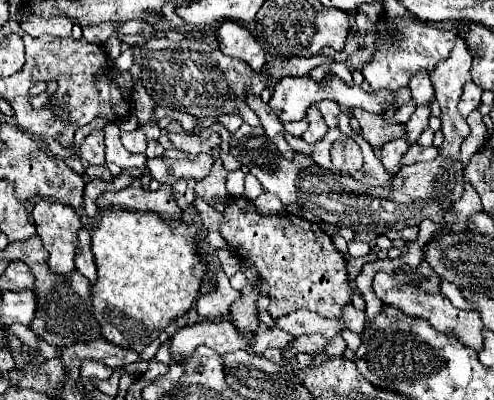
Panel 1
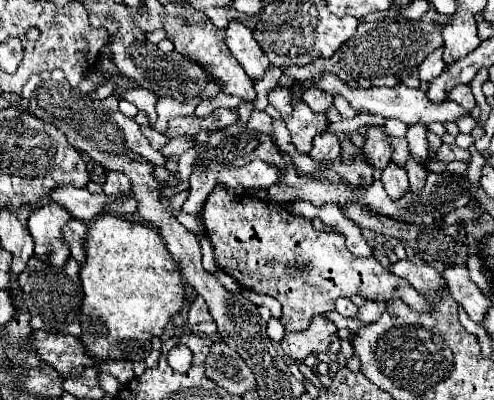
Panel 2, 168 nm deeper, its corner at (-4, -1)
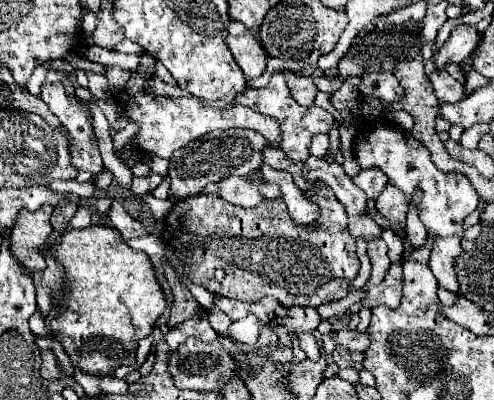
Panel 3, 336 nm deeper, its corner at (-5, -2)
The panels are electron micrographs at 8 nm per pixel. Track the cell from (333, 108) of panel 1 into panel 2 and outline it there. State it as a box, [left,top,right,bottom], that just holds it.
[303,85,333,113]

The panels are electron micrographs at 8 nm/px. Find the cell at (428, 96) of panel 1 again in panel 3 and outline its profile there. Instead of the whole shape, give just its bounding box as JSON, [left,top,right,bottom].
[434,26,478,70]

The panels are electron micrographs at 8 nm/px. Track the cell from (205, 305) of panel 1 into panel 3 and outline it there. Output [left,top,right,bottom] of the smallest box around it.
[166,312,218,350]

